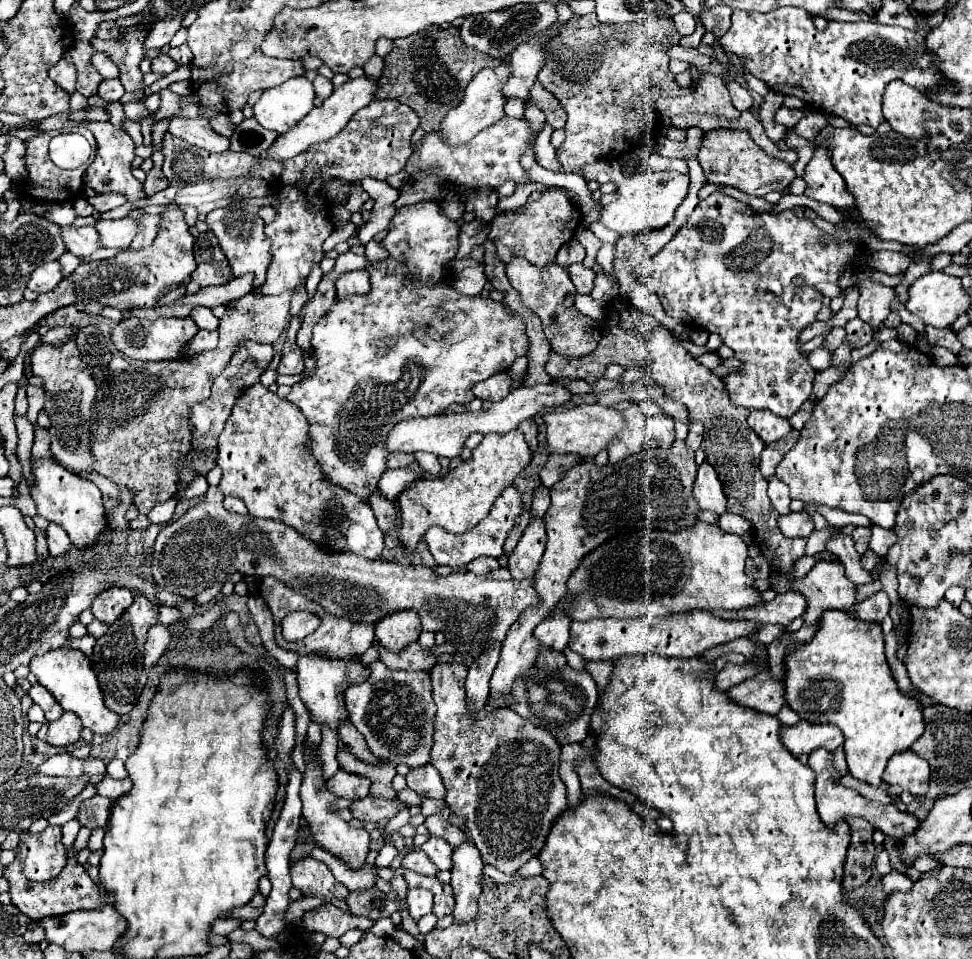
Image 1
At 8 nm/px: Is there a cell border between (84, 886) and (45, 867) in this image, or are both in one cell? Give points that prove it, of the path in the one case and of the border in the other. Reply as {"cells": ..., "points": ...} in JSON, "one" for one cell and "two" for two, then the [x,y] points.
{"cells":"two","points":[[18,855],[22,860],[22,873],[25,873],[25,876],[30,881],[48,882],[60,875],[63,866],[66,864],[67,848]]}

